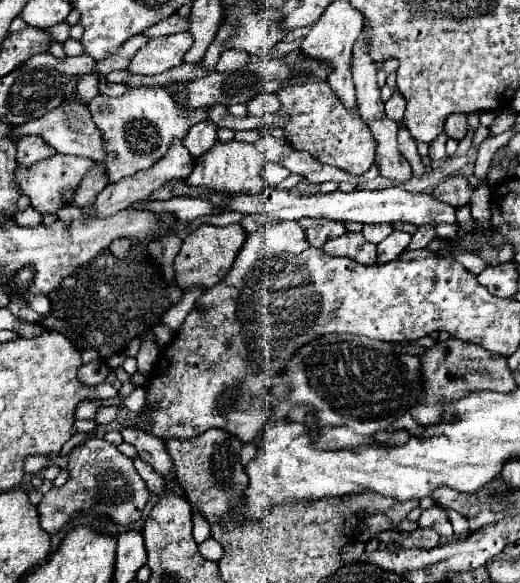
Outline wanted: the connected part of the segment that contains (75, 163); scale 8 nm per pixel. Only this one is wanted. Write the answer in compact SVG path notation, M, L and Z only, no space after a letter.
M55 154L51 158L47 158L45 162L37 162L31 168L17 168L17 182L21 184L21 194L31 198L31 206L41 212L41 214L55 214L59 208L63 208L61 202L61 194L67 188L75 188L81 184L81 178L85 176L87 168L91 168L95 162L89 158L81 158L81 156L65 156L65 154Z

